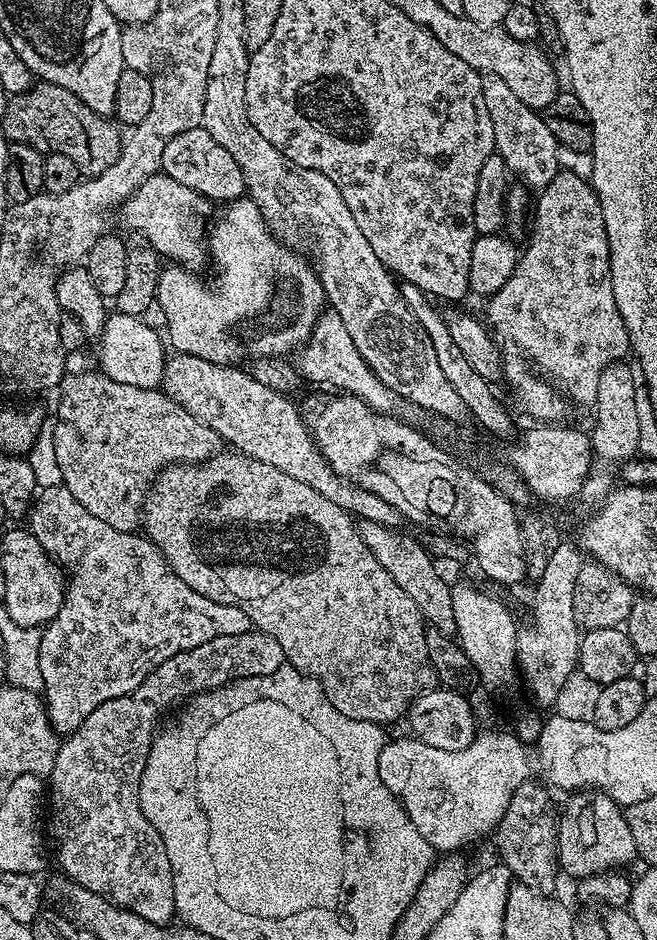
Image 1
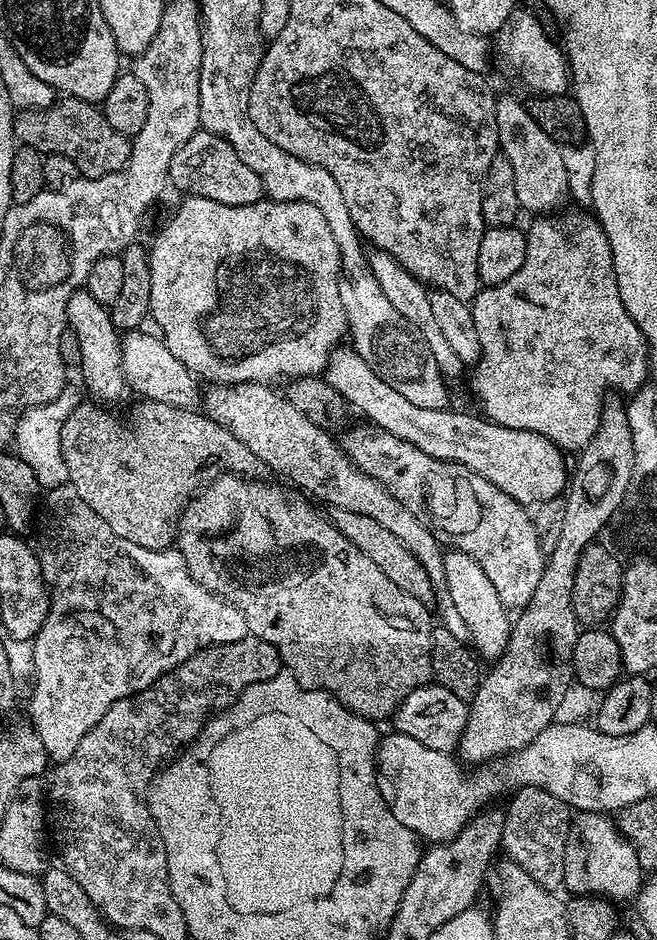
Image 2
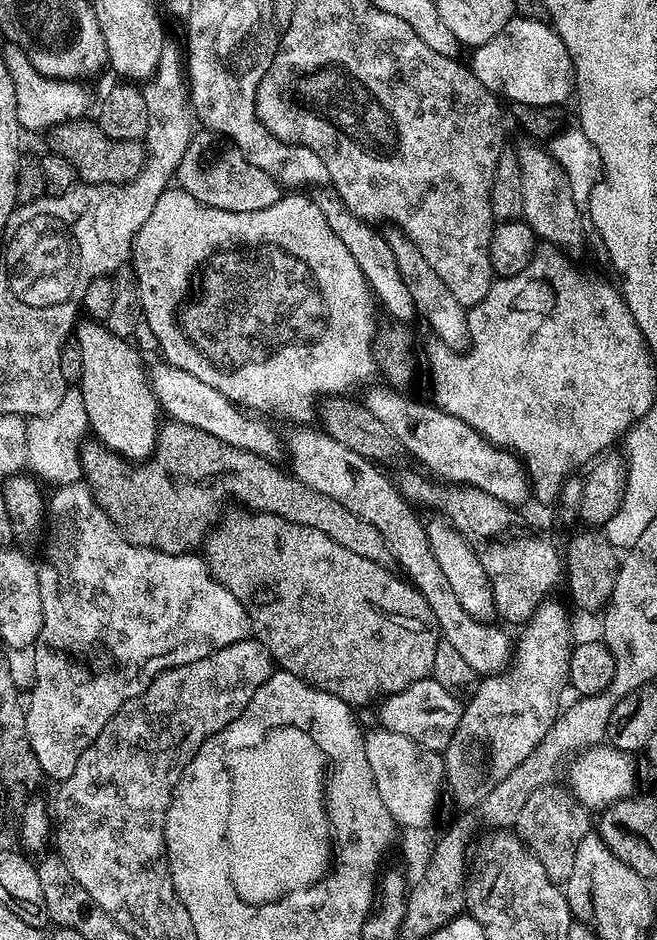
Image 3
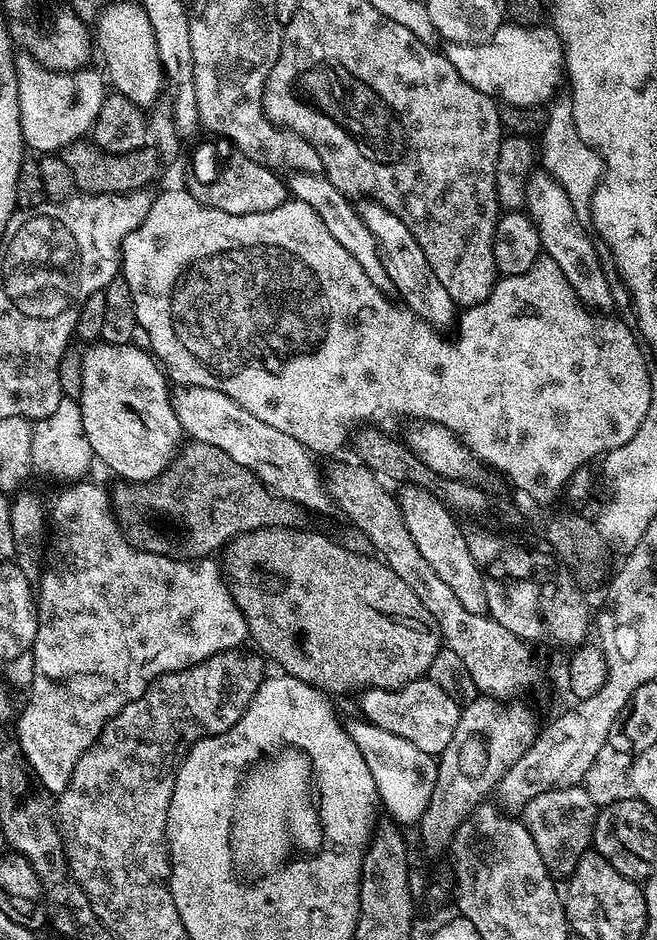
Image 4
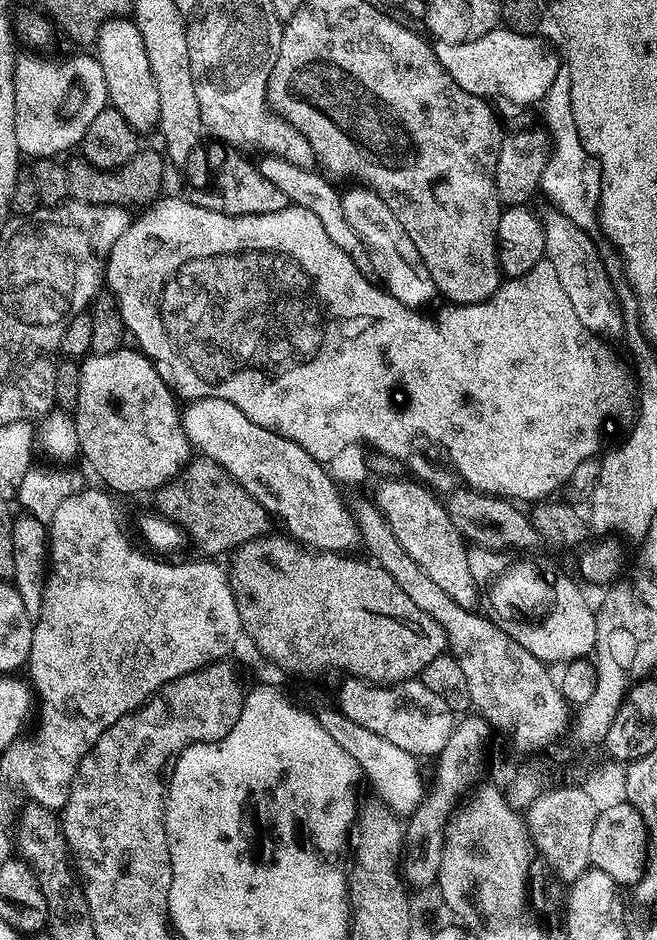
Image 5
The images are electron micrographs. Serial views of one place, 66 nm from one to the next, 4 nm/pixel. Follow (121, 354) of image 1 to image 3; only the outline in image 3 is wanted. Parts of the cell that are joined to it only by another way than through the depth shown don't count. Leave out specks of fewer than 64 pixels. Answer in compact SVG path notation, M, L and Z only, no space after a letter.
M159 363L152 370L150 368L152 392L156 395L157 405L163 411L165 408L175 423L206 430L206 434L214 434L214 438L222 438L222 442L230 442L230 446L256 452L259 456L268 456L271 453L271 438L254 421L243 416L246 414L237 405L227 400L218 390L214 390L214 386L206 386L206 382L194 378L194 374L186 374L186 370L178 370L173 364Z

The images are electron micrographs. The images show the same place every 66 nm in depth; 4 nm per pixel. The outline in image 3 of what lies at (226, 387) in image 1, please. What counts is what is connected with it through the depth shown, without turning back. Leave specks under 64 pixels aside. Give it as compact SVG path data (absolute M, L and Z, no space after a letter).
M323 430L316 432L296 432L289 438L291 475L310 490L318 490L318 494L326 494L326 498L342 502L346 510L358 514L358 518L366 518L366 522L378 530L391 559L400 563L401 570L405 572L403 575L422 594L422 598L426 598L436 619L439 635L447 647L458 650L458 654L462 654L462 659L477 674L494 674L503 669L510 660L510 640L508 644L507 634L495 628L495 623L475 620L466 614L466 610L462 610L462 602L458 602L450 582L442 575L438 558L434 558L434 550L430 550L425 525L422 520L420 524L419 518L412 513L413 505L403 491L397 485L395 488L376 469L379 467L373 461L362 458L362 454L354 454L354 450L342 446L342 442L330 438Z

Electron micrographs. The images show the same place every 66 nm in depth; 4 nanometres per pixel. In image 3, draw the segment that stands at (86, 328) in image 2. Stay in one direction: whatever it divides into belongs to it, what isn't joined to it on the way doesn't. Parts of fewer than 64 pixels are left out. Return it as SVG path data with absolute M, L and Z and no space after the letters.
M91 318L81 319L75 325L74 339L82 354L82 376L78 387L82 390L82 402L86 402L86 418L91 435L129 462L146 460L156 444L158 405L146 370L140 366L139 354L131 348L127 339L116 337L104 322Z

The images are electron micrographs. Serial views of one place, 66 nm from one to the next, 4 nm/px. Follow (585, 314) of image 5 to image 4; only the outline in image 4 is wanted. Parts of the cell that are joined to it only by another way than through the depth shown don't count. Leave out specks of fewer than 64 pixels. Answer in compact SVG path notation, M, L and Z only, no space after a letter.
M533 171L528 177L526 186L526 212L531 216L534 226L538 230L540 247L554 262L558 262L558 270L566 274L570 286L580 296L580 299L592 304L608 304L608 283L604 273L605 265L600 264L600 256L596 253L597 245L586 227L585 221L574 214L574 206L562 190L562 186L548 171Z

